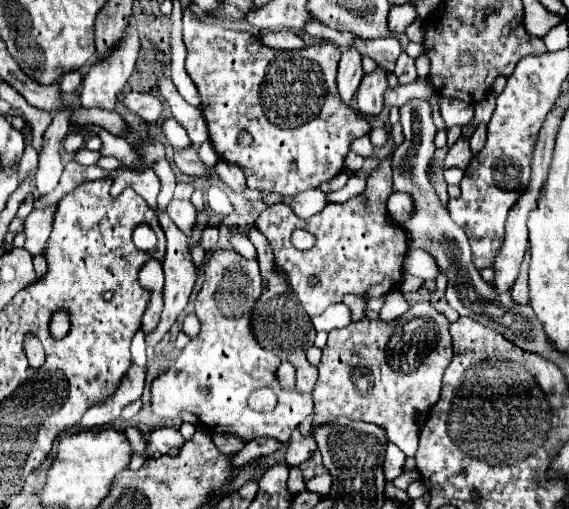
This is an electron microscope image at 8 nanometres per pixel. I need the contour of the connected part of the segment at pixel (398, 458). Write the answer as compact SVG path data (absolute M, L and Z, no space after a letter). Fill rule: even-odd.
M388 442L388 450L386 450L386 458L384 458L384 474L386 474L388 484L404 472L404 464L406 464L404 452L396 444Z

